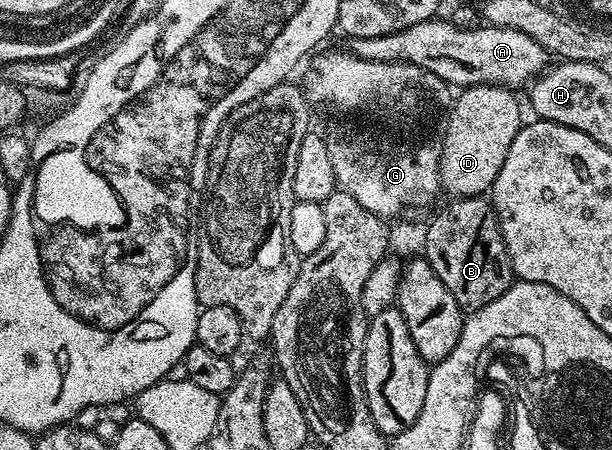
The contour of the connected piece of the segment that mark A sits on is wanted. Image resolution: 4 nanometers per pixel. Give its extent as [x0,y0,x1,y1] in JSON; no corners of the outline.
[347,17,547,89]

